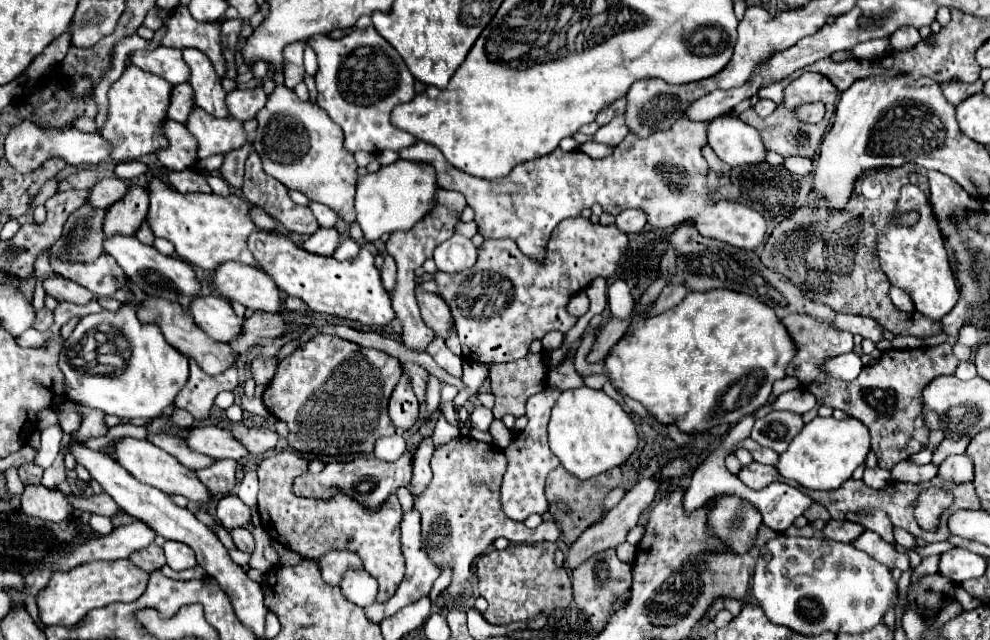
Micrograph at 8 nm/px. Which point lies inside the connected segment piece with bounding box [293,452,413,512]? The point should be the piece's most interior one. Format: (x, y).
(370, 481)

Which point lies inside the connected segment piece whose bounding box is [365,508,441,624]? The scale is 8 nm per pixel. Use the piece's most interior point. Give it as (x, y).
(421, 573)

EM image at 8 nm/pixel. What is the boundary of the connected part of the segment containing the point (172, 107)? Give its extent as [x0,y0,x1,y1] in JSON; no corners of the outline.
[169,84,195,124]

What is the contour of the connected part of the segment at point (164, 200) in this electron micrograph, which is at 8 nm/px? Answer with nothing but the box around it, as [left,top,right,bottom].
[149,180,259,270]

